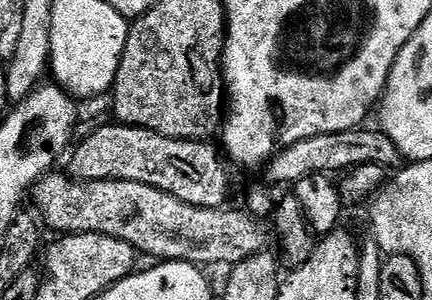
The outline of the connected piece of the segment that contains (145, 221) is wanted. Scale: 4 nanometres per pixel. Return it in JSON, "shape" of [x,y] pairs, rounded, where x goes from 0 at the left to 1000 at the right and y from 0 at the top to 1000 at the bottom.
{"shape":[[[123,567],[79,617],[81,703],[130,780],[245,780],[287,800],[317,843],[354,853],[354,870],[424,867],[456,887],[535,887],[623,823],[623,763],[618,773],[602,750],[609,743],[572,703],[535,707],[528,687],[461,693],[329,607],[176,600],[141,573]]]}

